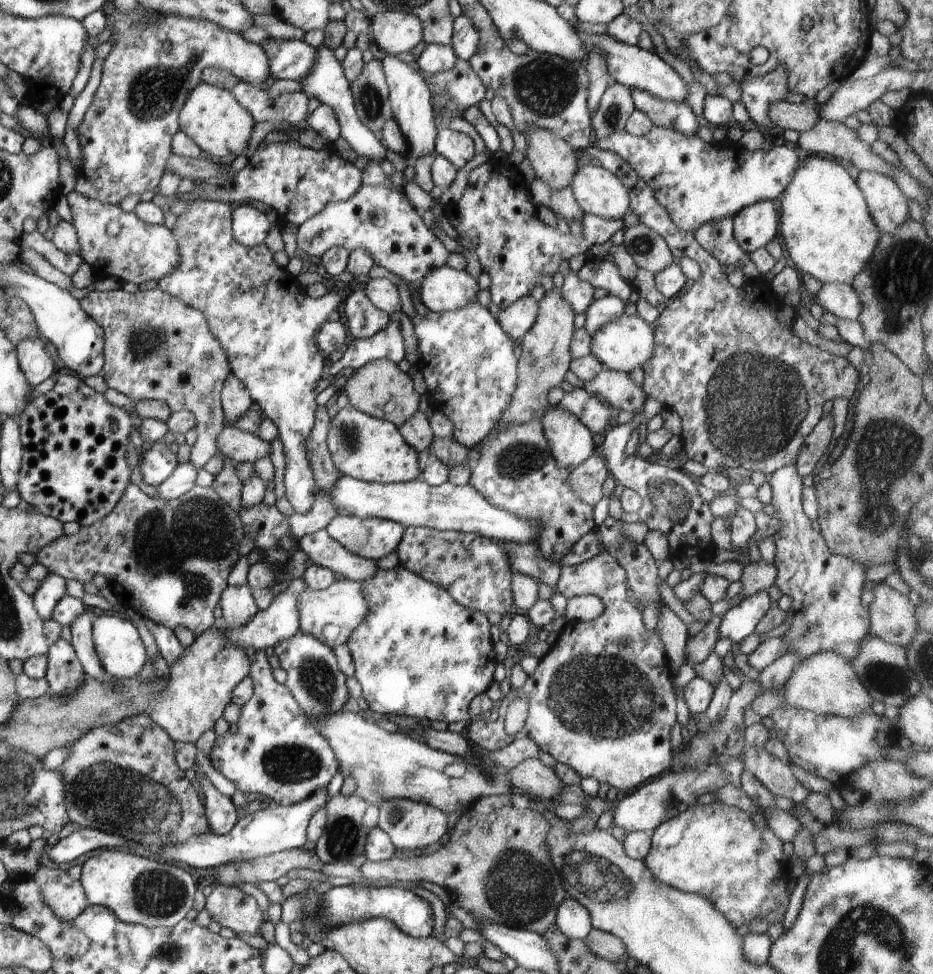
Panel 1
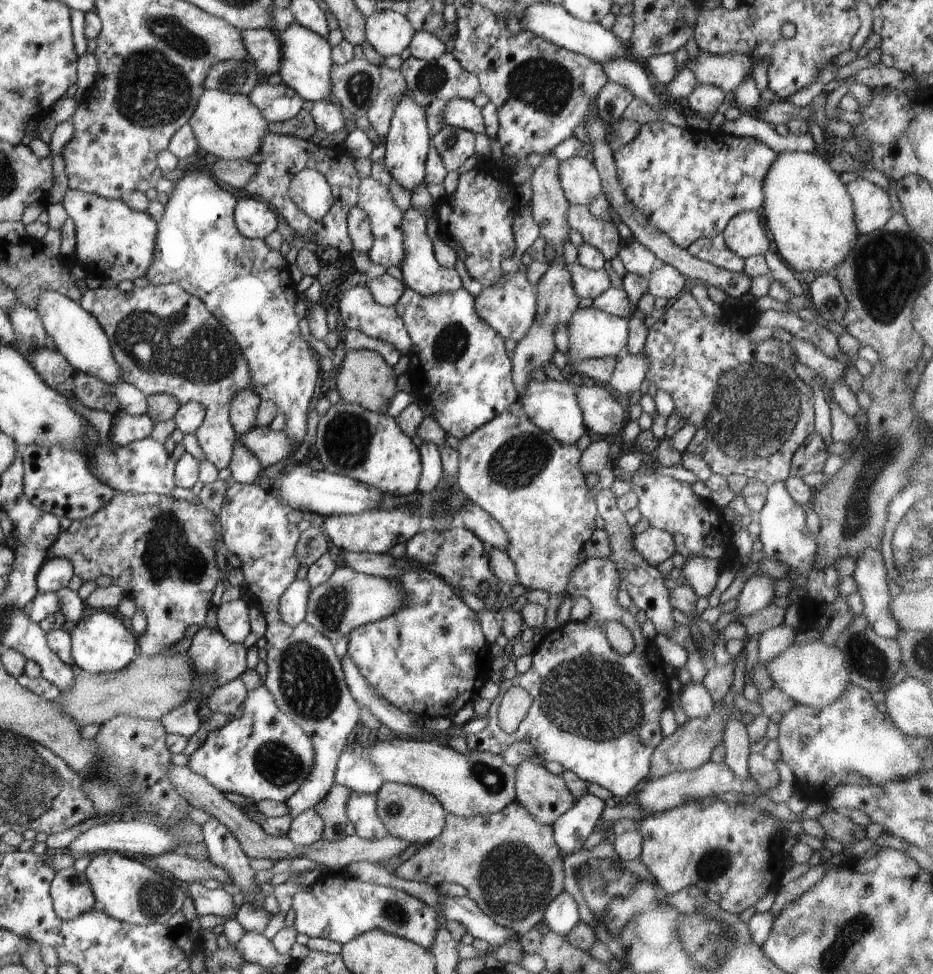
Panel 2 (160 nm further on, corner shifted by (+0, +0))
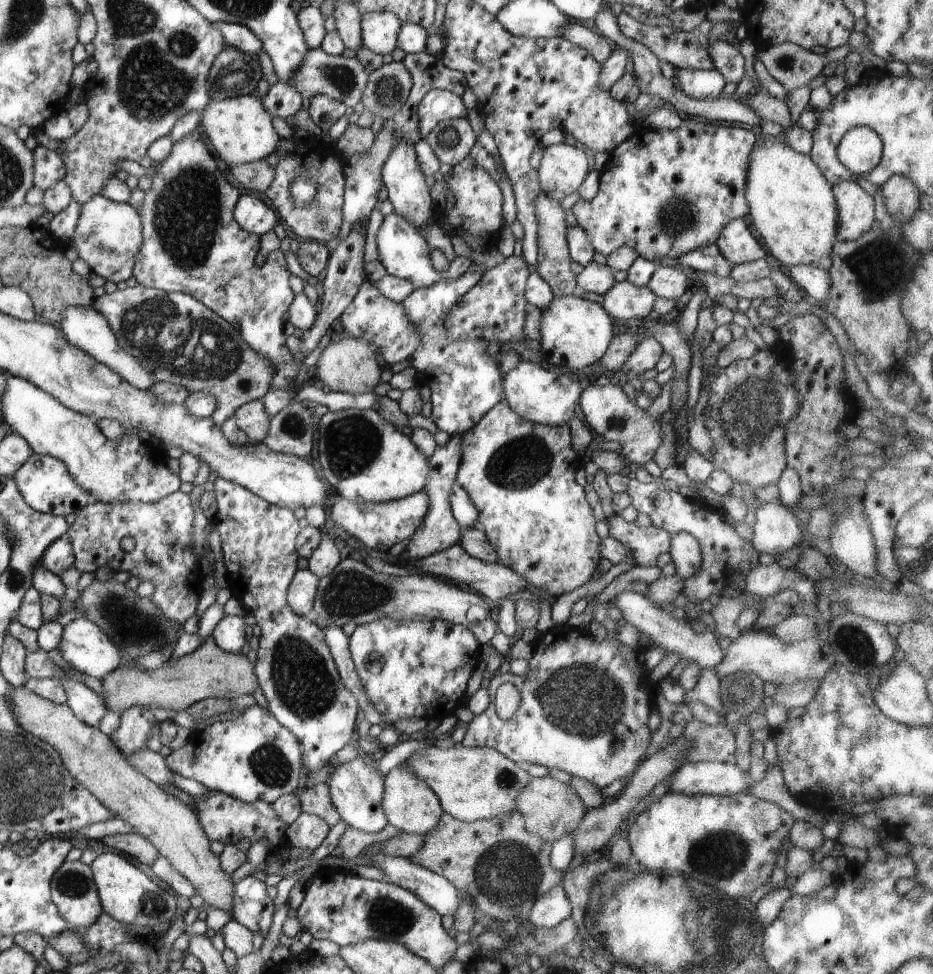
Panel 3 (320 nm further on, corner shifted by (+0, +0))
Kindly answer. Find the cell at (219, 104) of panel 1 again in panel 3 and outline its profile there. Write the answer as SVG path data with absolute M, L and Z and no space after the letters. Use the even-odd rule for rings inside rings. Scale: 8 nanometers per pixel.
M257 94L240 95L217 101L212 98L200 113L204 134L216 149L221 160L228 165L250 164L278 152L281 138L272 126L271 114Z

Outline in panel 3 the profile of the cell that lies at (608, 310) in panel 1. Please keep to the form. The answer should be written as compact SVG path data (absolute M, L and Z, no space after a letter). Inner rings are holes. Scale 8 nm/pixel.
M630 281L614 283L614 286L603 295L601 305L612 318L643 320L654 315L656 295L646 286L639 287Z

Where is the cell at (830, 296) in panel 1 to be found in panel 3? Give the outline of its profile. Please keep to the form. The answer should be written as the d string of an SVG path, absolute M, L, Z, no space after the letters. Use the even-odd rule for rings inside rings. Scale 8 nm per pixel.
M802 264L799 265L790 265L782 268L786 268L787 273L790 275L790 278L799 286L804 294L810 294L812 298L817 300L819 306L821 306L821 302L827 297L831 279L829 278L829 272L826 270L819 268L818 264Z

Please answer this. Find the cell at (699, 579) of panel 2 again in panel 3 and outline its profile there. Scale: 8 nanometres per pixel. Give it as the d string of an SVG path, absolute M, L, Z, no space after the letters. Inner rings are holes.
M684 531L671 534L671 547L668 554L675 564L675 575L680 580L692 576L702 564L703 558L698 540Z

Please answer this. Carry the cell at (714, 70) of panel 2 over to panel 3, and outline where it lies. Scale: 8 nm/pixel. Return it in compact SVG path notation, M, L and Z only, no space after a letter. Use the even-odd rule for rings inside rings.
M622 11L617 16L617 23L621 33L629 39L647 46L654 56L657 56L661 62L672 63L676 69L716 69L713 60L707 53L708 32L694 28L692 31L684 31L683 29L678 32L671 31L670 23L651 23L642 24L636 21L633 17Z

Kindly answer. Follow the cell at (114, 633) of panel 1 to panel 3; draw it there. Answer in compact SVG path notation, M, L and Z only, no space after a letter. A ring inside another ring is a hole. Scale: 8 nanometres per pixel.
M86 617L74 619L66 624L66 626L63 626L63 639L59 644L58 650L60 650L62 658L66 660L71 669L76 670L82 675L95 676L100 681L106 675L110 675L112 671L122 666L120 664L122 662L122 656L120 656L121 650L103 629L96 626Z

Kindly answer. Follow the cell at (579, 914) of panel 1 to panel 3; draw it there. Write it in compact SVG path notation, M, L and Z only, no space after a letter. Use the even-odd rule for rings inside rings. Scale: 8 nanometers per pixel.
M558 884L542 897L537 898L527 914L527 920L534 927L549 929L570 917L571 910L572 907L564 888Z

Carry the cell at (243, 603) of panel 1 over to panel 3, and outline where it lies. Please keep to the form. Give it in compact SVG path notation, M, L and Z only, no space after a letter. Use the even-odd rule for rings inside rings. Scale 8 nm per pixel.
M224 615L210 636L224 652L238 654L247 642L245 630L246 624L240 616Z

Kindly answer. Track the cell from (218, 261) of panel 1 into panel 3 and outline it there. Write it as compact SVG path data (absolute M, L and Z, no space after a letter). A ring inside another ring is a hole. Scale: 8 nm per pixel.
M196 130L173 143L170 156L155 164L156 174L152 177L152 186L144 193L144 203L139 210L143 220L143 244L135 254L134 278L138 285L167 293L185 293L203 301L212 312L236 327L256 352L271 360L275 370L271 388L287 389L292 387L292 379L302 364L293 360L291 350L285 343L284 314L295 297L288 285L291 273L280 249L269 253L262 266L256 264L260 237L246 232L235 221L233 210L241 195L240 190L228 182L226 173L214 158L215 155L210 153Z

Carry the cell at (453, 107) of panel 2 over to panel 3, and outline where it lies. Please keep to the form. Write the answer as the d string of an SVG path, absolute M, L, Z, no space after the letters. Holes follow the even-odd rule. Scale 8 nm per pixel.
M432 89L420 101L418 110L418 132L424 138L438 122L466 116L462 96L450 91Z

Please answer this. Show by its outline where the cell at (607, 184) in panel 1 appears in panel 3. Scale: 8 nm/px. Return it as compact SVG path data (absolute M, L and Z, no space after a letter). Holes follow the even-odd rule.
M554 144L544 148L536 170L541 190L560 201L578 190L590 172L590 162L582 146Z

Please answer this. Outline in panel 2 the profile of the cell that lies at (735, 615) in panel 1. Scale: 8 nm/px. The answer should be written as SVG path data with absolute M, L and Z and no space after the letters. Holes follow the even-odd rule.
M754 575L748 579L737 596L738 617L766 608L775 598L775 580L766 575Z

